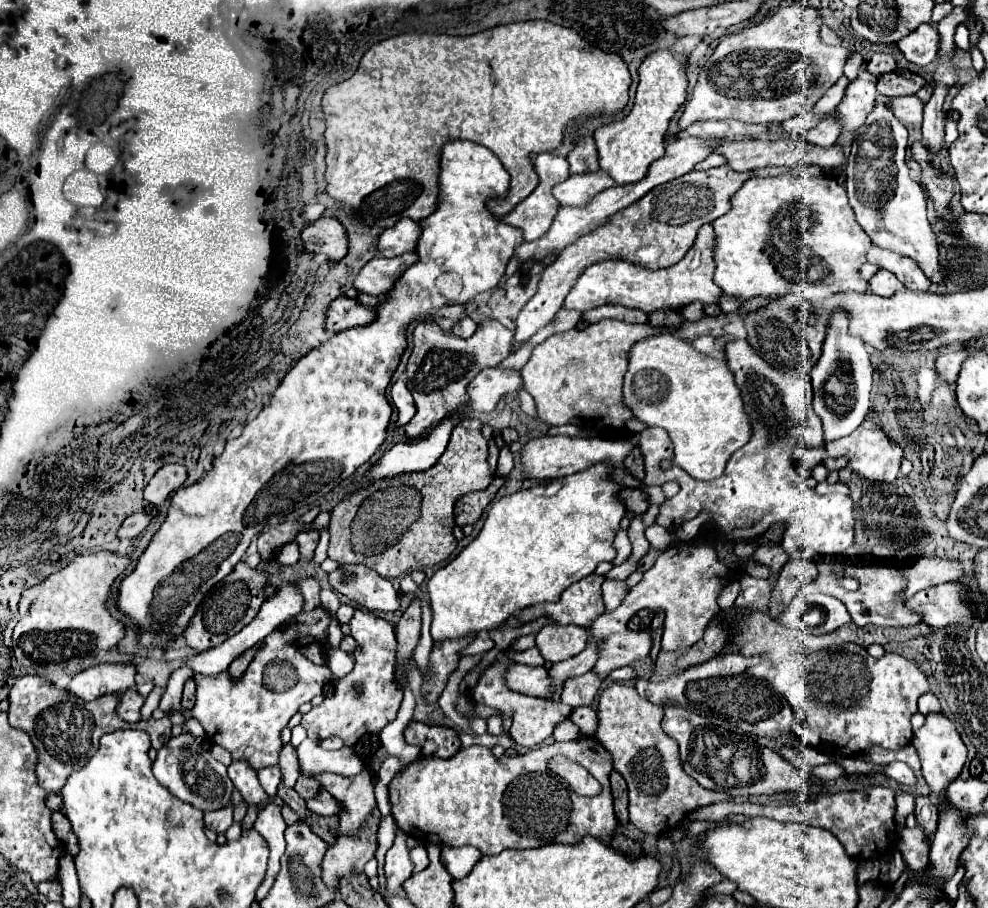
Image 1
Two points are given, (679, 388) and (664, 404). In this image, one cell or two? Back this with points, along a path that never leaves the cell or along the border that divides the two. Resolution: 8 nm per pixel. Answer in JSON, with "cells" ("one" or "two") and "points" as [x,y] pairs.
{"cells":"one","points":[[665,405]]}

